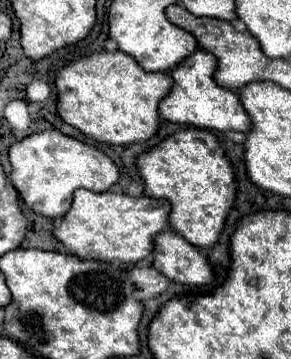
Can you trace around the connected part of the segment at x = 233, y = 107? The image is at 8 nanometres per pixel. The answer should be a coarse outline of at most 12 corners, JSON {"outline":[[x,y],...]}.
{"outline":[[195,50],[169,70],[159,116],[197,128],[251,126],[217,60]]}

